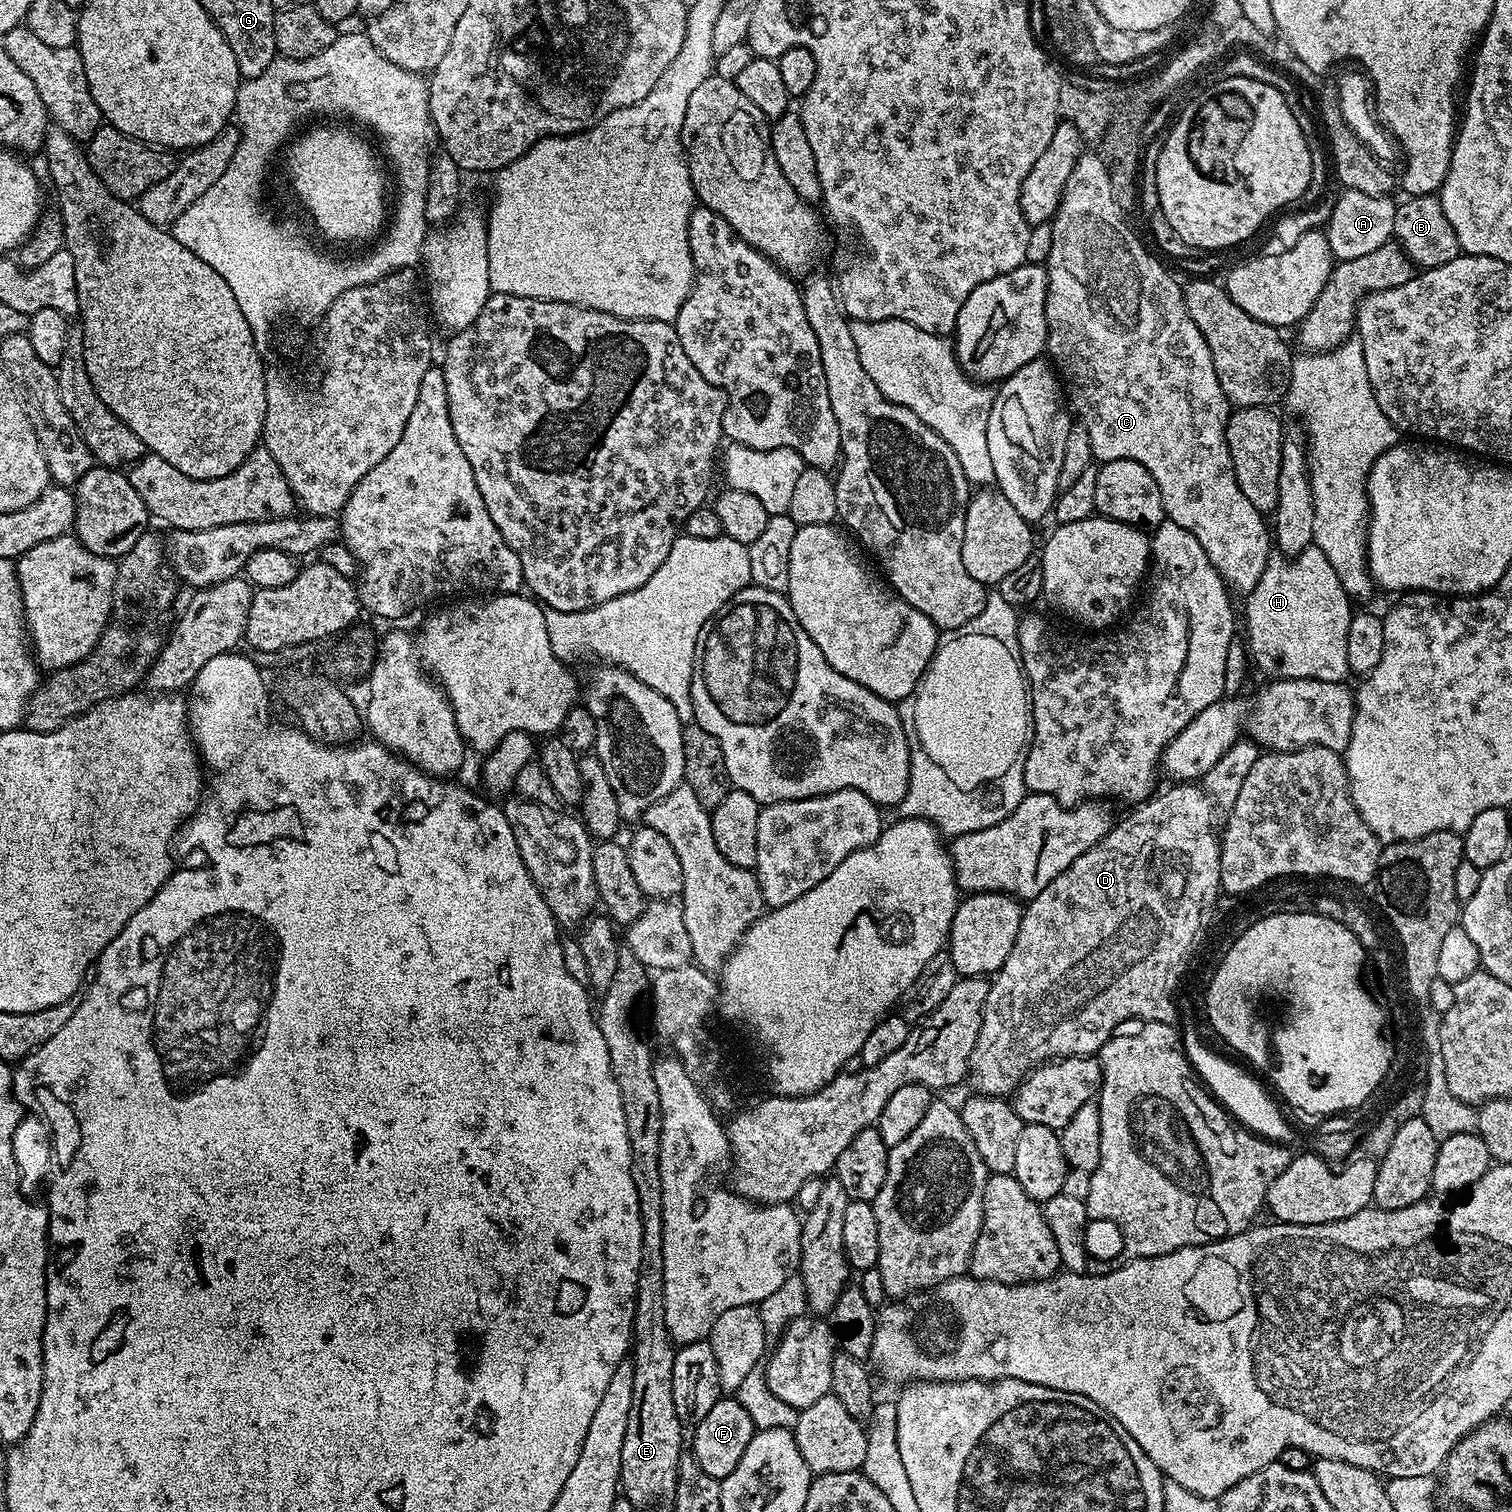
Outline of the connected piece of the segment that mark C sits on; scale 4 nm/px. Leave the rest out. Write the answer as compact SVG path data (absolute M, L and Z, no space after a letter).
M1085 151L1070 174L1070 182L1066 182L1066 190L1062 194L1062 202L1050 223L1053 228L1053 246L1046 261L1048 269L1048 289L1046 290L1046 326L1048 327L1047 355L1051 363L1058 369L1059 379L1066 389L1067 399L1084 425L1086 434L1090 434L1090 446L1093 457L1097 461L1133 460L1146 470L1150 470L1150 478L1158 482L1158 490L1162 494L1164 515L1169 520L1178 522L1182 530L1190 530L1198 542L1202 542L1202 550L1206 550L1206 558L1218 570L1225 585L1233 593L1247 594L1258 586L1258 578L1262 578L1262 570L1266 570L1269 556L1273 555L1274 542L1270 537L1270 526L1265 513L1254 510L1254 506L1242 494L1242 486L1234 478L1234 466L1230 458L1230 450L1226 442L1226 426L1230 415L1228 395L1222 390L1222 382L1218 382L1218 373L1214 370L1214 358L1210 358L1210 346L1206 346L1206 338L1202 338L1202 330L1194 326L1194 318L1186 310L1184 289L1181 281L1176 281L1164 269L1165 261L1159 255L1151 256L1144 249L1144 244L1132 233L1132 228L1124 220L1118 202L1114 202L1112 174L1103 155Z

